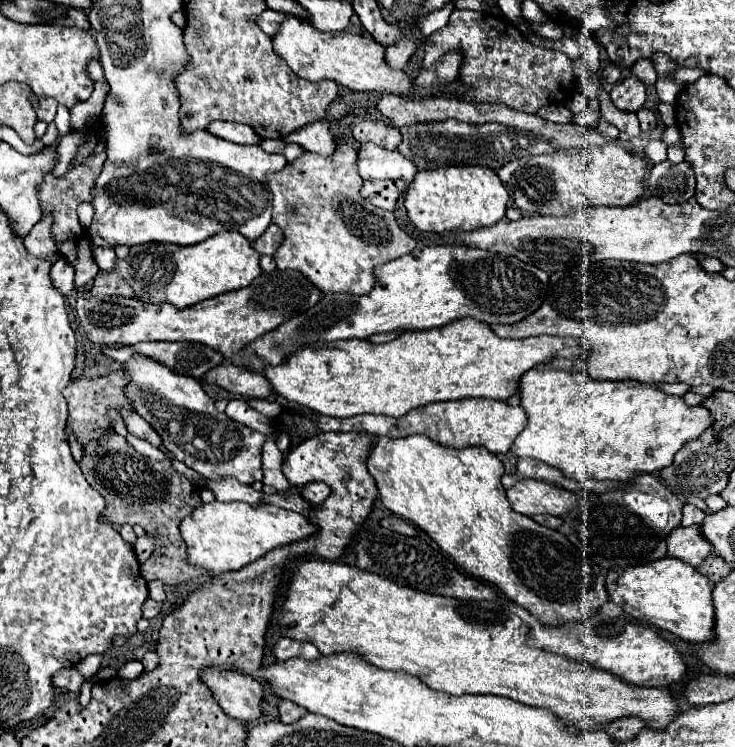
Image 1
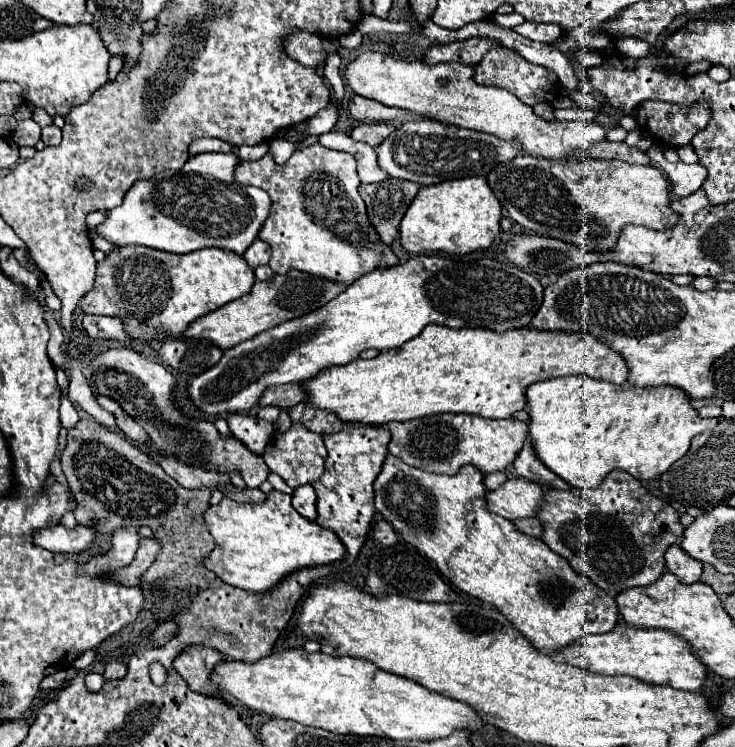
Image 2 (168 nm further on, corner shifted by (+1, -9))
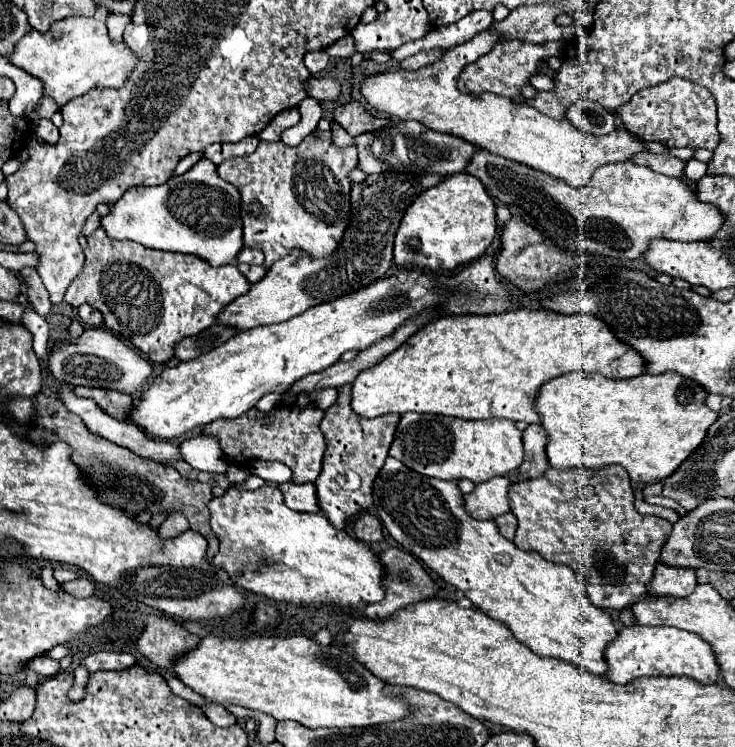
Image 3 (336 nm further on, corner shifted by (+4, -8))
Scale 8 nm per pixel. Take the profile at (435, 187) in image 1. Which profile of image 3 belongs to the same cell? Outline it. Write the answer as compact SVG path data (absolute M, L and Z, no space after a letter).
M464 172L444 178L440 184L428 188L424 194L420 194L414 204L406 210L402 224L396 232L394 242L394 264L396 266L414 266L420 270L452 270L458 264L466 264L472 260L478 260L486 248L492 244L496 236L496 214L494 214L494 202L488 196L486 188L476 180L476 176Z

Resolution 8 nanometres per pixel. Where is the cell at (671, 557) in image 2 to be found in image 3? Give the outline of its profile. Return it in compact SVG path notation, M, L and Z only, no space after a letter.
M664 562L656 564L654 578L650 582L650 594L668 594L668 596L688 596L696 588L696 572L690 568L676 568Z

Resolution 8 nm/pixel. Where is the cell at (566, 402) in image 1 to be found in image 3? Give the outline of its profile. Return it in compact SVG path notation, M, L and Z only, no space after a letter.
M572 372L548 380L540 386L536 396L536 412L542 418L542 428L548 434L546 454L554 468L604 468L620 464L626 468L634 482L656 482L670 476L680 462L684 462L704 440L708 426L718 418L716 412L706 408L704 398L708 394L692 380L666 372L660 376L640 374L626 380L610 380L600 374Z

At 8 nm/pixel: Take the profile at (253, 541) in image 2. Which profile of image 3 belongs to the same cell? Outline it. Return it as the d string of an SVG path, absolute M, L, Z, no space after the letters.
M264 484L258 490L226 490L224 496L212 498L210 504L210 526L220 540L220 550L212 564L228 572L232 582L244 590L266 596L274 602L294 604L316 604L332 602L342 608L356 608L360 602L372 604L384 598L382 564L362 542L350 538L346 532L336 530L324 514L300 514L292 512L284 504L280 488Z

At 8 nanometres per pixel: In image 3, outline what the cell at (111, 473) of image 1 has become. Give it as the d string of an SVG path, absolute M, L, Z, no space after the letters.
M40 394L36 398L36 418L34 418L34 436L38 436L38 430L52 432L58 440L70 444L72 462L82 472L88 486L96 490L96 496L100 502L124 510L128 516L138 516L140 512L148 510L152 514L166 514L172 516L176 512L184 514L190 522L190 530L202 534L208 542L206 560L210 562L218 552L218 540L214 532L210 530L208 518L208 502L212 500L212 488L198 480L182 478L174 468L156 464L154 460L140 460L140 456L128 452L126 448L120 448L118 444L112 444L110 440L104 440L102 436L96 436L88 430L88 426L80 420L80 416L72 414L58 398L48 398Z

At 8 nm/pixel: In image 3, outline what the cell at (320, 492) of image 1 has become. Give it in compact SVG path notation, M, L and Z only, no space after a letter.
M284 482L280 484L280 490L284 494L284 502L290 510L296 512L320 512L318 508L318 500L316 500L316 490L314 484L292 484L292 482Z

